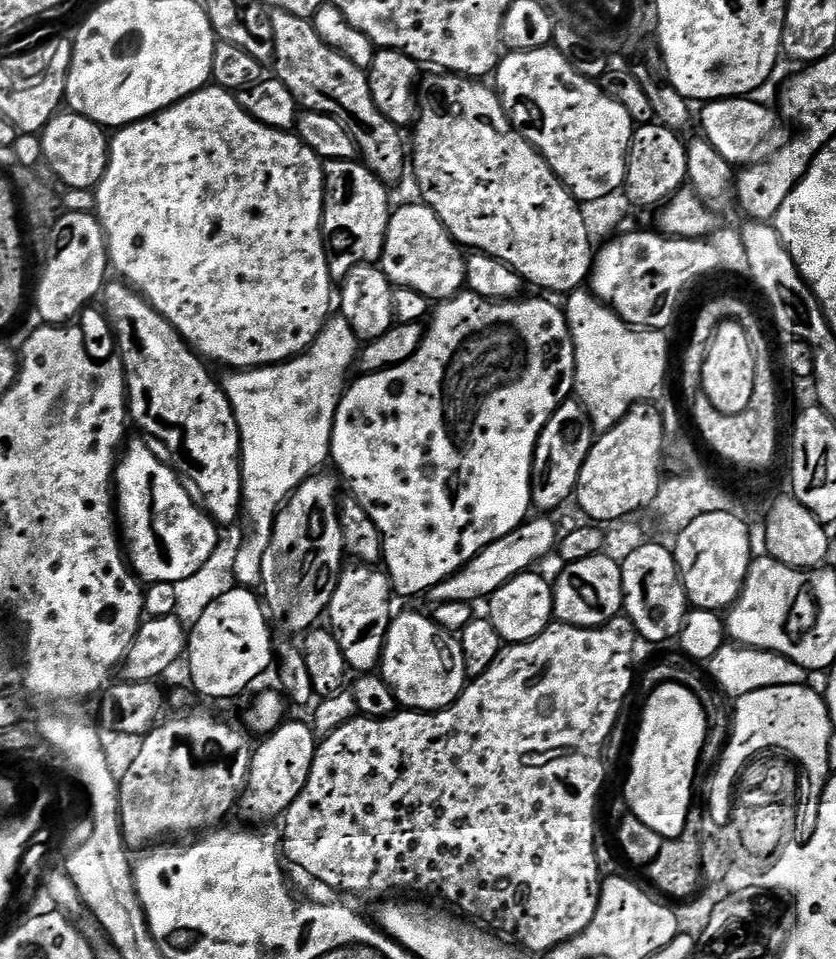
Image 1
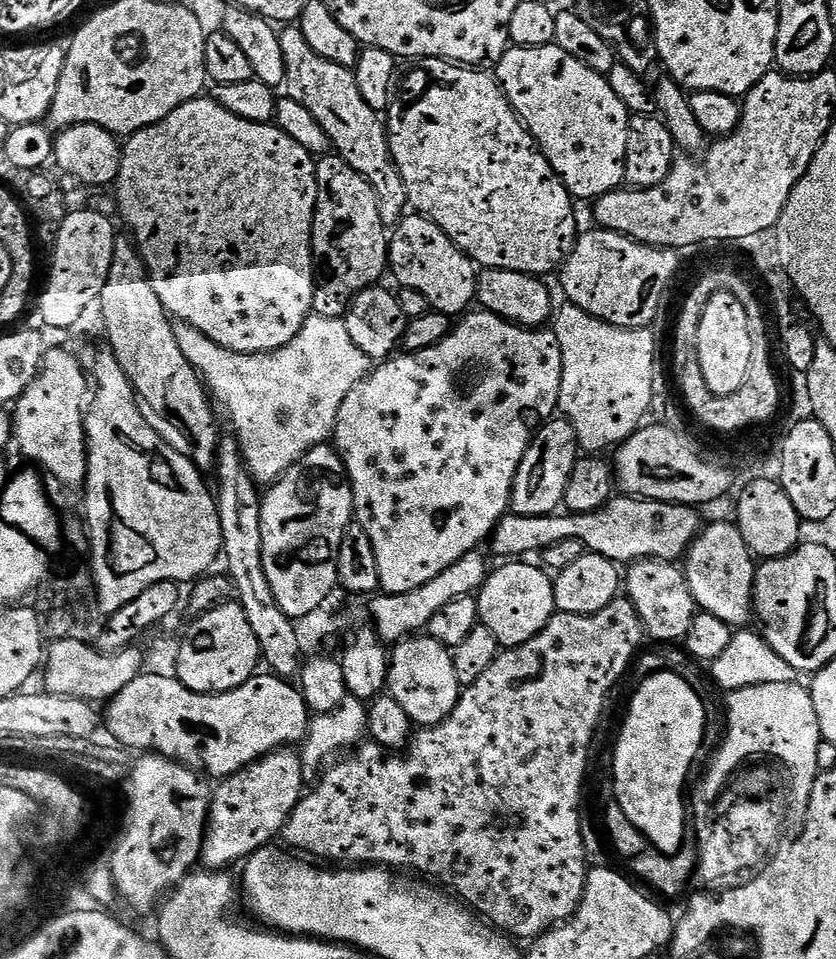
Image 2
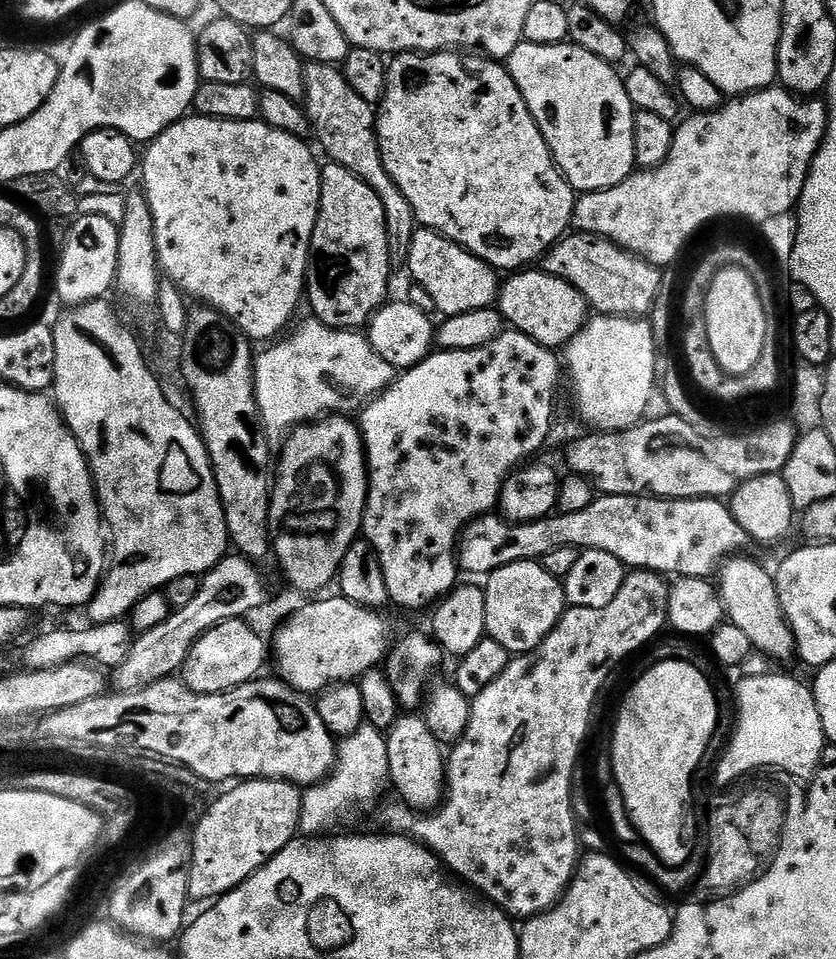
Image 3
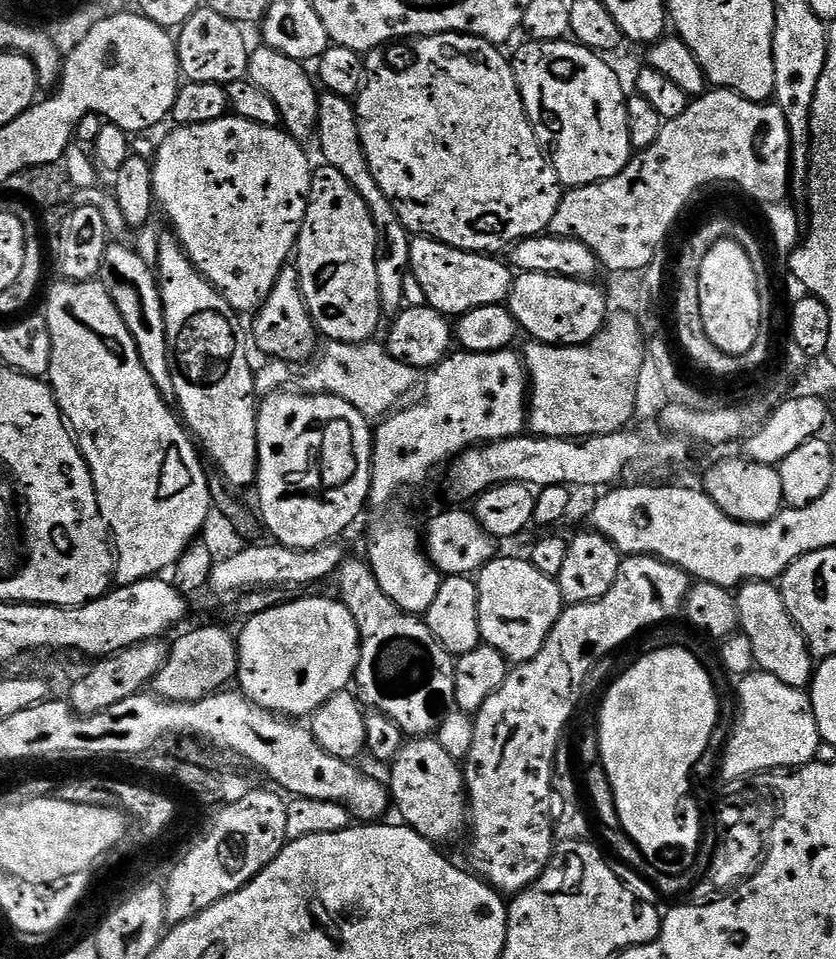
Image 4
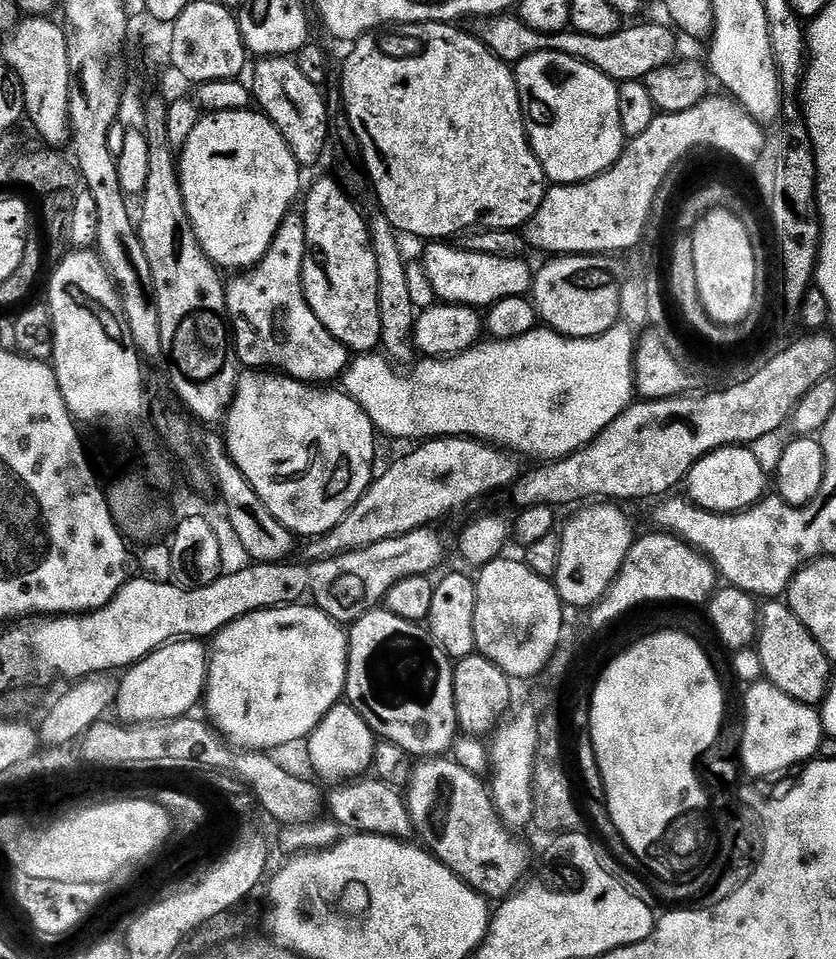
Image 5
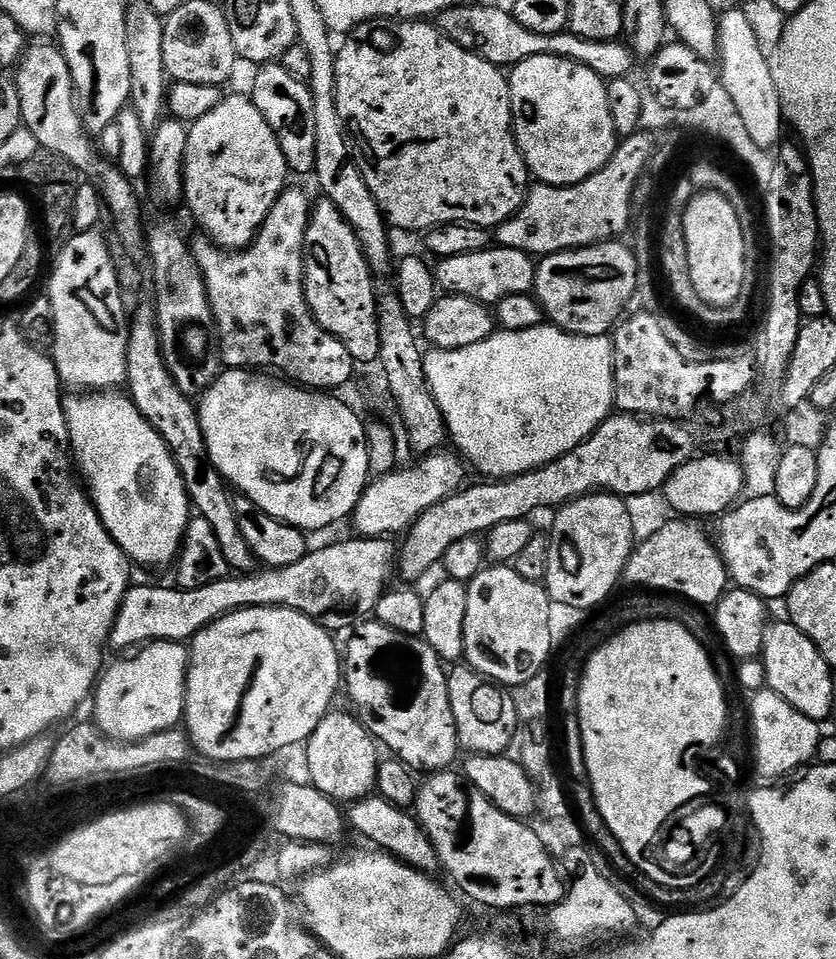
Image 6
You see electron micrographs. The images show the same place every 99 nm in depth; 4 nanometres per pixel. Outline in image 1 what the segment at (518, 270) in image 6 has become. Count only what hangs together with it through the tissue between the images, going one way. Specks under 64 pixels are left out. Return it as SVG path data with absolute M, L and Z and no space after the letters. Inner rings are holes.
M423 202L415 203L404 204L389 215L379 267L384 269L386 278L396 288L409 288L432 302L450 300L466 288L465 253L448 233L438 214L434 214L434 210Z

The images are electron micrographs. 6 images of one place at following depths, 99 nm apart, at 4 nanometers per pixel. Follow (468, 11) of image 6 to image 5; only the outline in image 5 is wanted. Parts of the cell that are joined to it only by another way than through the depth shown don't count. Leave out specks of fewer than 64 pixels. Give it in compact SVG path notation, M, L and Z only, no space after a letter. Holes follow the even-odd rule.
M516 14L492 18L485 24L488 25L481 32L478 32L479 39L484 41L484 45L502 63L509 66L519 64L521 60L534 55L535 52L561 52L594 66L614 81L623 82L627 80L643 81L651 72L658 71L660 68L667 68L676 60L674 58L676 56L677 33L667 23L664 23L665 25L636 24L633 28L624 26L621 27L620 31L610 34L610 38L590 38L590 34L571 30L542 34L530 30L530 26L521 22L519 15Z

